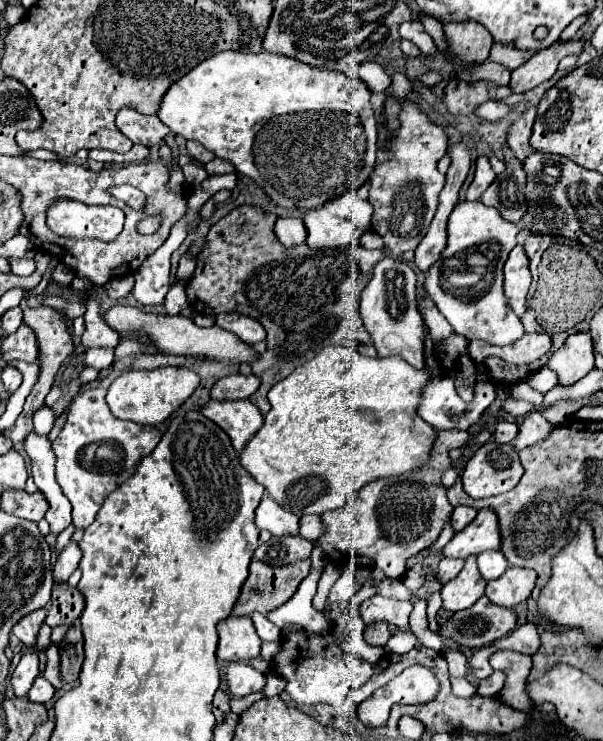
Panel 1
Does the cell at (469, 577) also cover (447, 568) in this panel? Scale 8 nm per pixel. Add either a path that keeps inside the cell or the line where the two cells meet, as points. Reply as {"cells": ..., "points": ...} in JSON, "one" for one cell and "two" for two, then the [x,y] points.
{"cells":"two","points":[[441,586],[452,581],[460,573],[464,568],[465,560]]}

